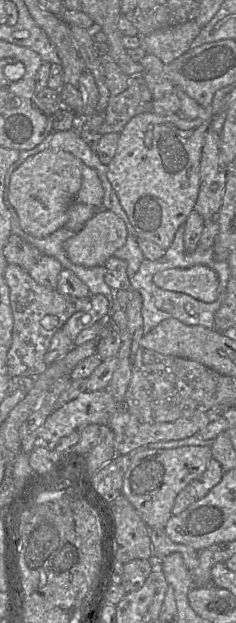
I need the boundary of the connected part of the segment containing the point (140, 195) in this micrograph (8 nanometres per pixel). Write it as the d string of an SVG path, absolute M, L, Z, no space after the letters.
M146 112L133 117L119 134L116 153L107 166L107 178L116 192L137 237L167 250L178 228L194 210L200 187L200 160L211 119L187 120L179 114Z

